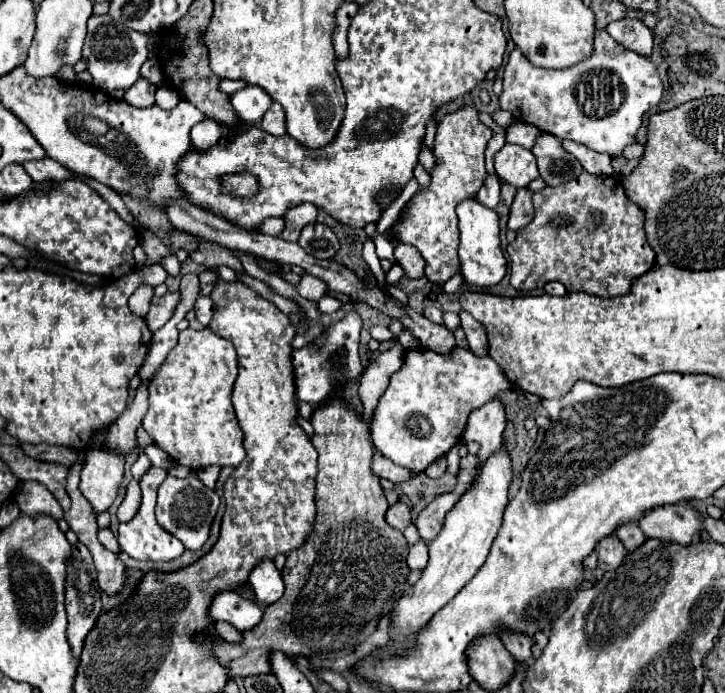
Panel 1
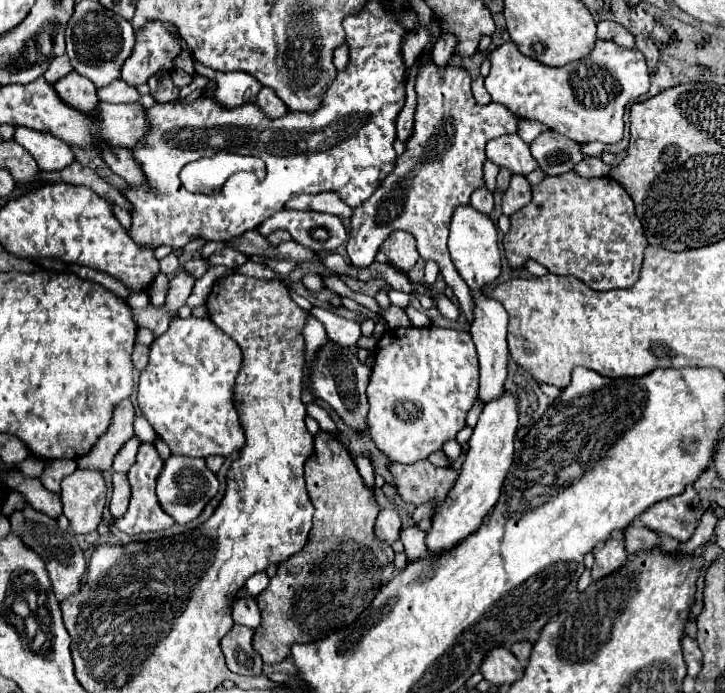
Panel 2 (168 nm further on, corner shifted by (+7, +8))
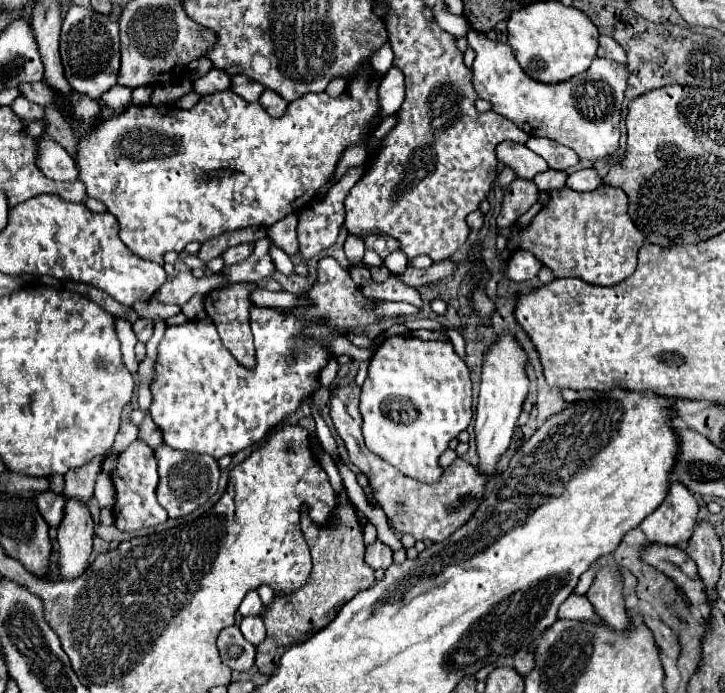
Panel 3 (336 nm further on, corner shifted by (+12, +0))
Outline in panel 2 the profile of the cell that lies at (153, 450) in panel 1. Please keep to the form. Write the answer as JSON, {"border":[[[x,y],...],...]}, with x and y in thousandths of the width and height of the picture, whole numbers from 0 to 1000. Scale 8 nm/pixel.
{"border":[[[189,597],[189,600],[183,603],[183,618],[186,618],[186,629],[189,629],[194,638],[206,638],[206,641],[214,638],[214,623],[211,623],[211,618],[203,612],[203,606],[200,606],[197,597]]]}

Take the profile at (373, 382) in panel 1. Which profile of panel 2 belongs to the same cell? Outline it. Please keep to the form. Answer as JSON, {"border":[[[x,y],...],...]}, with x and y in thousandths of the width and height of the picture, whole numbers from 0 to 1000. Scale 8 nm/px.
{"border":[[[495,658],[495,664],[490,664],[490,672],[492,672],[492,678],[495,678],[495,684],[498,684],[501,696],[503,696],[503,701],[509,701],[512,707],[517,707],[517,690],[514,690],[514,672],[512,672],[509,661],[503,661],[503,658]]]}

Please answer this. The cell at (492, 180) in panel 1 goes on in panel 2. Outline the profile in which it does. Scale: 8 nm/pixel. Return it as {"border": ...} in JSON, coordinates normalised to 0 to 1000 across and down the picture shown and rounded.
{"border":[[[669,268],[655,274],[652,283],[650,283],[650,297],[663,309],[677,309],[677,303],[680,303],[680,280]]]}

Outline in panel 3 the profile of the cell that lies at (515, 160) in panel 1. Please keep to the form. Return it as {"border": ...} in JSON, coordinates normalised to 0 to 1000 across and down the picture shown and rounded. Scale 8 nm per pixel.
{"border":[[[690,205],[684,211],[684,231],[706,242],[714,257],[734,260],[739,251],[756,245],[756,237],[750,237],[745,225],[739,225],[723,208],[709,208],[709,205]]]}

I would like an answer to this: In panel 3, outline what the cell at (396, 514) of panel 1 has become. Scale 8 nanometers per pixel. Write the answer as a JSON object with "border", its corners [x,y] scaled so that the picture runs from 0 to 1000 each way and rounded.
{"border":[[[519,779],[510,788],[505,788],[505,805],[502,808],[516,823],[521,823],[521,820],[532,823],[541,814],[541,791],[532,788],[530,782]]]}

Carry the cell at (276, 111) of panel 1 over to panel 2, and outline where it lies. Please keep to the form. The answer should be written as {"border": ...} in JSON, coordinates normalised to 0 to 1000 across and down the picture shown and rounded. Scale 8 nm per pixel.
{"border":[[[360,127],[354,136],[354,150],[357,156],[371,167],[371,170],[388,170],[399,156],[390,150],[390,144],[374,130],[374,127]]]}

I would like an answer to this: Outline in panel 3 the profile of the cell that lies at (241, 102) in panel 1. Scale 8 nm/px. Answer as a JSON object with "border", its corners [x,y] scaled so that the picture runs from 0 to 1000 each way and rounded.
{"border":[[[328,107],[328,110],[320,110],[320,115],[317,115],[317,130],[320,130],[323,136],[328,136],[331,141],[337,141],[339,147],[356,147],[359,136],[364,133],[364,124],[356,121],[356,118],[350,118],[350,115],[345,115],[345,113],[337,110],[337,107]]]}

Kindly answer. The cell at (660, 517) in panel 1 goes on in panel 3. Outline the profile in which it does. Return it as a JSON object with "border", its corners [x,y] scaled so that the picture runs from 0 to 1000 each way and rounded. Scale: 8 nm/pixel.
{"border":[[[927,696],[921,722],[905,733],[897,745],[883,756],[894,782],[908,782],[919,788],[935,788],[938,782],[949,782],[957,768],[963,745],[963,722],[952,713],[952,707]]]}

